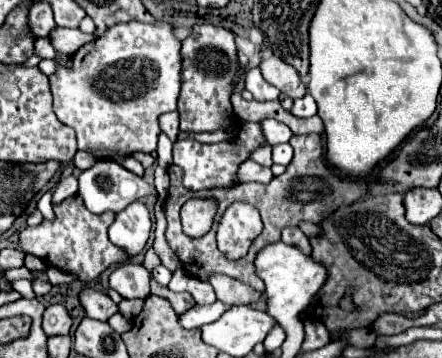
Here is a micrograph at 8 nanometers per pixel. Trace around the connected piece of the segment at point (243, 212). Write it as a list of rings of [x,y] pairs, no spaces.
[[[233,202],[221,216],[217,242],[219,250],[227,254],[227,258],[243,258],[247,254],[251,242],[261,234],[263,224],[259,212],[243,202]]]

